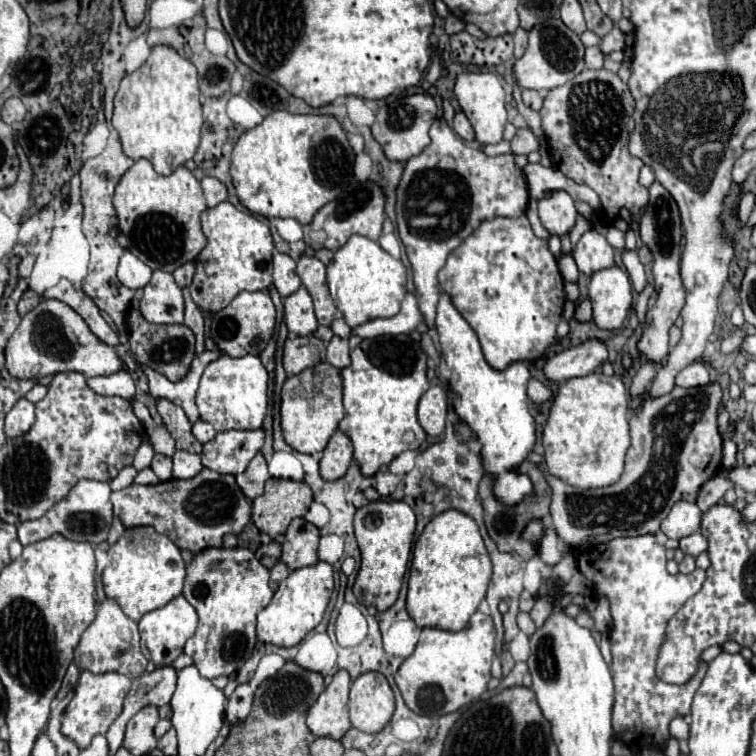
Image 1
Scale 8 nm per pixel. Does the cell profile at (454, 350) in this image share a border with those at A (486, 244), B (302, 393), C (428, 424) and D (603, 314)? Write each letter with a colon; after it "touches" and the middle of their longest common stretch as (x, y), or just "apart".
A: touches (477, 336)
B: apart
C: touches (448, 398)
D: apart

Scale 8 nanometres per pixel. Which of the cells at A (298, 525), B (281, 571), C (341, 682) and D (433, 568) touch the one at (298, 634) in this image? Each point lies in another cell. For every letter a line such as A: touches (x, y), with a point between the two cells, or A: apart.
A: touches (305, 567)
B: touches (282, 581)
C: apart
D: apart

